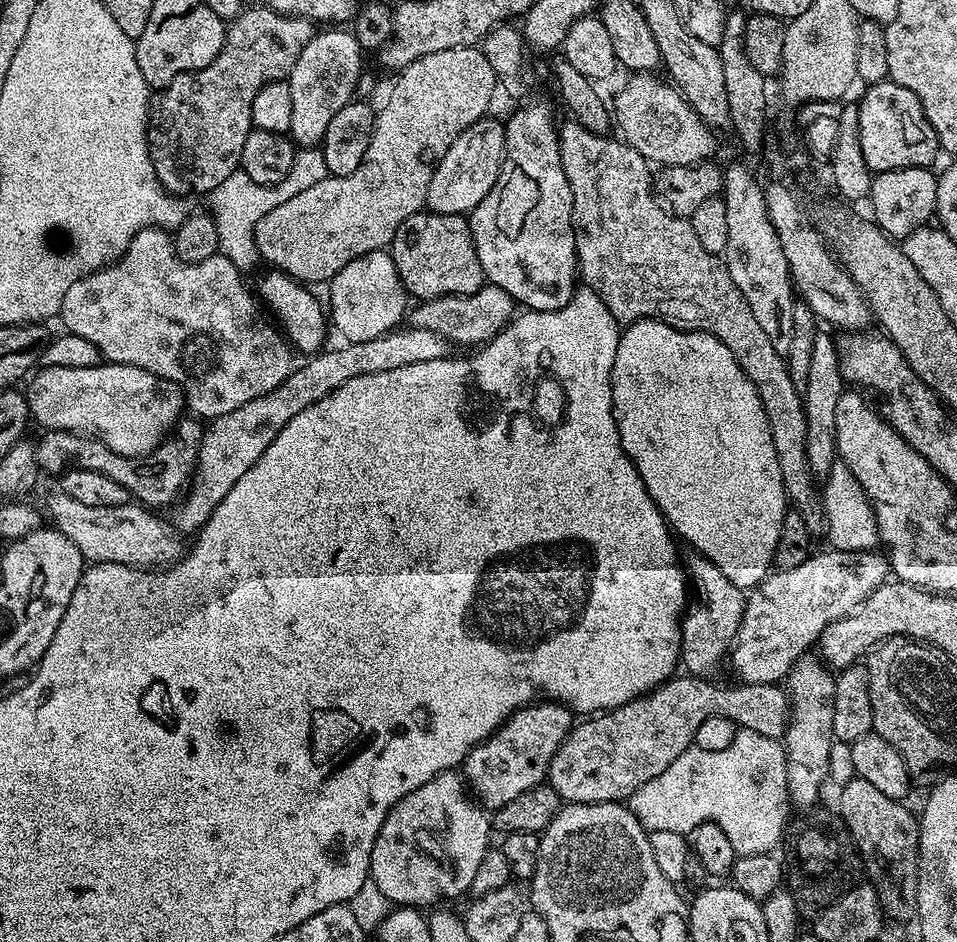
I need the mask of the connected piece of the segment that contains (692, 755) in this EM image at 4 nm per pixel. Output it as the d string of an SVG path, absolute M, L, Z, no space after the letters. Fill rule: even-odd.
M754 730L737 731L726 750L687 748L658 778L650 778L630 798L632 813L648 833L676 831L691 834L702 822L722 826L737 857L771 853L788 824L788 779L784 745Z

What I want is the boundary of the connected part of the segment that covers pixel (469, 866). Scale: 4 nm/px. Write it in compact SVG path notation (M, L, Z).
M455 771L438 773L430 778L430 782L426 782L426 786L418 786L418 790L406 794L406 798L398 801L386 814L382 830L378 830L378 838L372 847L370 879L396 906L436 904L451 896L465 895L481 865L483 855L490 847L490 820L484 815L485 809L469 795L465 781Z

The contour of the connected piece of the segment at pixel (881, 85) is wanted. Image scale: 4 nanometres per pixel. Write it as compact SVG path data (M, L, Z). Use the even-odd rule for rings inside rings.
M891 78L867 85L863 89L864 97L858 100L858 124L863 158L873 174L902 170L903 168L926 168L941 151L938 134L918 102L914 90L898 86Z

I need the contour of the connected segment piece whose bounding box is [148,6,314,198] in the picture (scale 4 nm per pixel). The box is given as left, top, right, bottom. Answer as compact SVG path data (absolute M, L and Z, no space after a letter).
M270 6L247 8L227 25L222 50L210 66L202 66L197 72L178 74L178 78L159 89L148 101L148 153L160 185L174 196L188 198L191 192L211 194L230 178L230 174L237 172L242 146L253 130L252 107L258 90L270 80L284 80L294 62L298 62L298 54L306 50L306 42L314 35L313 21L303 20L300 16L283 16Z

